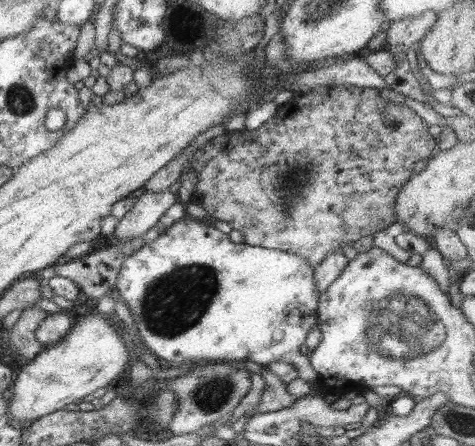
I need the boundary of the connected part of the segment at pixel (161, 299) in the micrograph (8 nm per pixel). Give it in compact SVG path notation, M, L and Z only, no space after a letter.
M184 216L179 221L173 223L161 235L158 235L154 241L145 243L140 249L134 251L129 257L124 259L118 278L115 284L119 294L126 302L130 310L134 324L138 328L140 340L146 345L147 351L152 352L176 366L192 365L197 362L222 363L236 362L240 360L252 360L256 364L266 366L272 362L286 362L298 371L300 377L306 382L316 377L316 372L309 361L309 354L302 354L300 348L305 343L306 335L314 326L318 324L317 306L318 306L318 287L314 283L314 268L310 261L299 257L297 254L288 253L283 250L272 250L261 246L252 246L246 242L234 243L227 234L214 228L210 224L203 223L191 216Z

